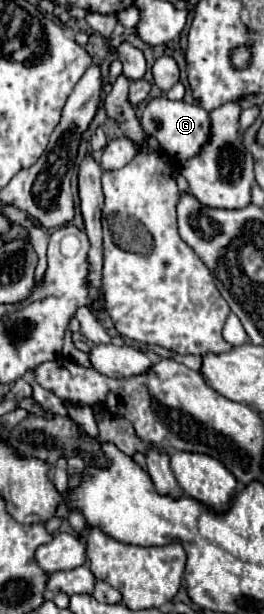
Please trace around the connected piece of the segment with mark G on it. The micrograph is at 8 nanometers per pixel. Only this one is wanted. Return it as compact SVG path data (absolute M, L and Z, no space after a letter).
M165 96L147 104L141 116L141 124L149 136L157 138L161 150L175 160L189 160L189 156L197 156L197 152L201 152L205 146L205 140L209 140L209 114L197 104L173 102Z

